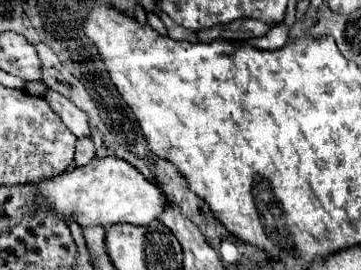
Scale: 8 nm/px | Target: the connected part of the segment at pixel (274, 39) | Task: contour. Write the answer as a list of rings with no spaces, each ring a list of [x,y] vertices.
[[[280,23],[276,27],[272,27],[264,37],[248,41],[248,43],[252,43],[258,49],[280,49],[284,43],[288,43],[288,31],[290,31],[290,27],[286,23]]]

